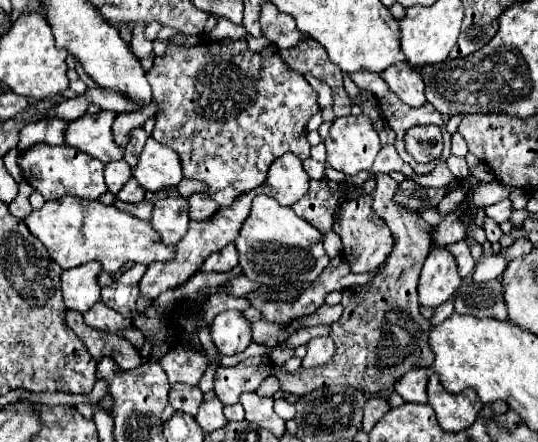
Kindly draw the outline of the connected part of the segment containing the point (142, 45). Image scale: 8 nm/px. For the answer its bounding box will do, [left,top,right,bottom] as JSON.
[131,24,153,58]

